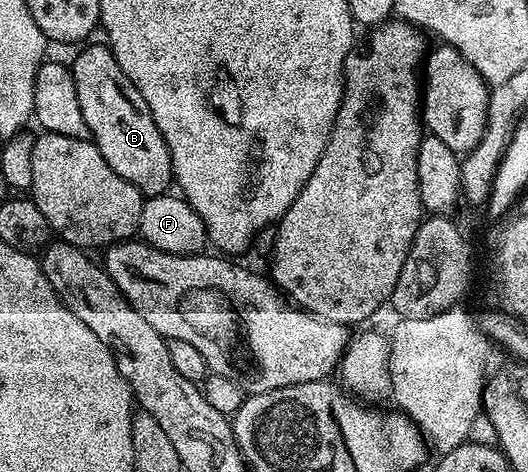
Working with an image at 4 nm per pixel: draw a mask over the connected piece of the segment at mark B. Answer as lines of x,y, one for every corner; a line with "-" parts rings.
106,44
90,45
83,47
88,49
81,50
75,62
69,65
82,114
89,123
90,140
94,141
101,155
105,155
105,163
109,163
121,179
133,183
144,198
168,192
173,185
169,147
161,131
157,131
157,123
153,123
145,99
141,99
141,91
129,83
125,71
121,71

